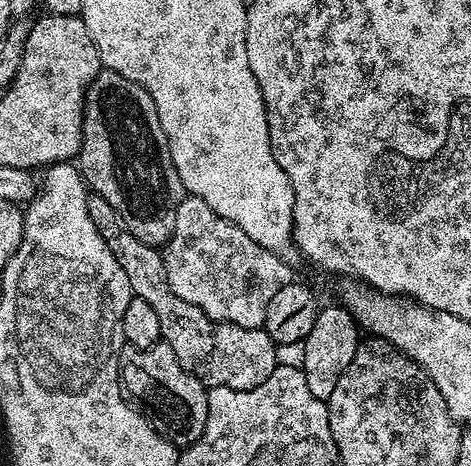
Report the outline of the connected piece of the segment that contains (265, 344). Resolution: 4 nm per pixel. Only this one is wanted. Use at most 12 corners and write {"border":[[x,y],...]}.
{"border":[[89,195],[87,213],[163,342],[205,384],[255,389],[279,366],[260,327],[174,293],[158,248]]}

